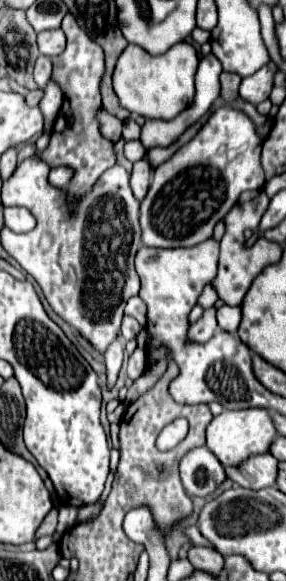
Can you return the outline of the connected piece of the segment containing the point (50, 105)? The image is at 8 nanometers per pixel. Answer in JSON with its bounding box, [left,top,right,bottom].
[40,84,60,134]

